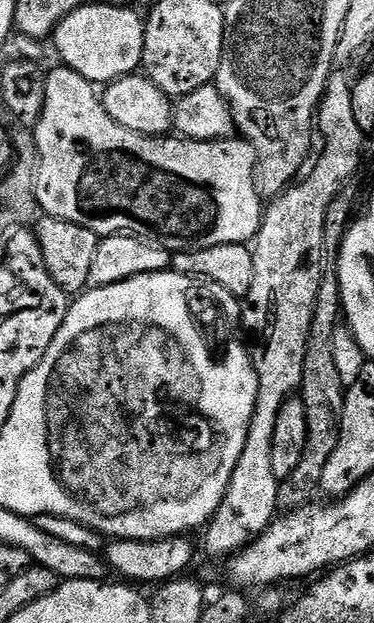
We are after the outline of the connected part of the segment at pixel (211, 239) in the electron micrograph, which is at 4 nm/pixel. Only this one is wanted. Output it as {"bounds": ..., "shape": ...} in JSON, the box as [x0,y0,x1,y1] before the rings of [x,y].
{"bounds":[32,65,264,252],"shape":[[[59,65],[58,70],[46,74],[46,91],[44,92],[44,108],[36,125],[32,127],[36,148],[38,149],[38,179],[34,191],[38,197],[38,204],[43,215],[60,220],[68,220],[72,224],[80,224],[99,236],[111,234],[128,234],[147,242],[163,246],[171,252],[189,252],[216,248],[216,244],[246,244],[258,233],[264,213],[264,198],[258,193],[258,180],[254,170],[258,167],[258,158],[254,155],[249,142],[238,136],[220,138],[217,142],[197,142],[191,138],[181,136],[151,136],[137,134],[112,120],[102,106],[99,91],[84,76],[80,76],[67,66]]]}

